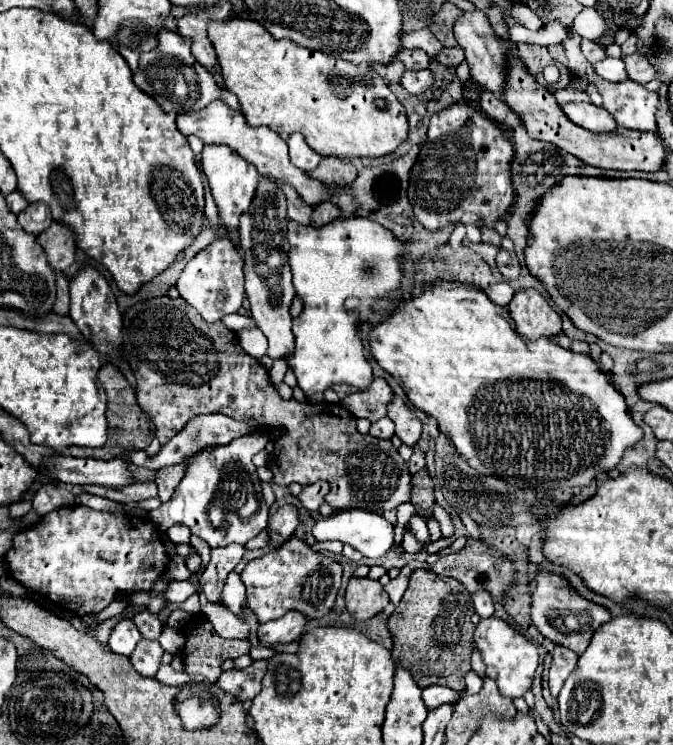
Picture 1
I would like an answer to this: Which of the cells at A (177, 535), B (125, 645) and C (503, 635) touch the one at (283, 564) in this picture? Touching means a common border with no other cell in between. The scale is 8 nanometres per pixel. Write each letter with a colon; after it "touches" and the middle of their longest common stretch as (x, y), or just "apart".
A: apart
B: apart
C: apart

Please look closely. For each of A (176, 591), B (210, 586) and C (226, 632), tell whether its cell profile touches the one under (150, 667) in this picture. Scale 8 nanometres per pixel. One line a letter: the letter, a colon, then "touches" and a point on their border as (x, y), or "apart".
A: apart
B: apart
C: apart

